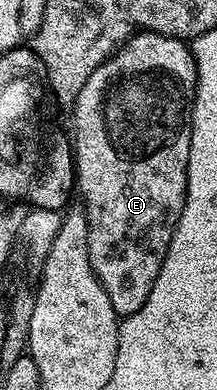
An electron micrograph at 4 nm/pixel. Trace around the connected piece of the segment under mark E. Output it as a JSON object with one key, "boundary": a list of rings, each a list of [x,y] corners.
{"boundary":[[[138,31],[103,64],[95,67],[91,75],[81,84],[79,95],[72,98],[73,105],[73,143],[75,154],[75,189],[81,192],[85,200],[83,212],[87,219],[87,247],[93,273],[99,279],[103,291],[107,291],[107,299],[111,299],[111,307],[119,315],[128,315],[139,311],[143,303],[147,303],[147,295],[151,295],[151,287],[159,275],[159,267],[163,267],[163,259],[167,255],[167,247],[171,243],[171,235],[177,226],[179,215],[183,211],[183,203],[187,195],[187,167],[191,151],[191,131],[193,120],[193,92],[197,90],[197,65],[193,61],[193,50],[180,37],[168,37],[148,31]]]}

